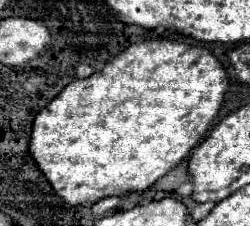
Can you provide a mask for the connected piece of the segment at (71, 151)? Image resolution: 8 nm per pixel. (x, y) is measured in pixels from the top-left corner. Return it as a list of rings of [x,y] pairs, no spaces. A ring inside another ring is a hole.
[[[170,38],[140,40],[120,52],[90,78],[74,80],[38,112],[32,124],[30,154],[60,198],[72,206],[98,202],[106,196],[144,192],[198,146],[218,116],[230,78],[222,62],[204,46]]]

